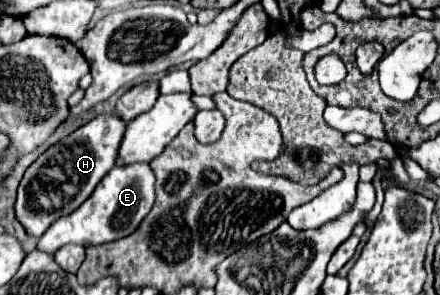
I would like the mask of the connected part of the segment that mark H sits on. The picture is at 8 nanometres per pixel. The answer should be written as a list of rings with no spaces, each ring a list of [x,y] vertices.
[[[100,114],[38,156],[38,160],[26,170],[16,200],[16,216],[30,236],[42,236],[52,222],[72,214],[90,198],[96,184],[116,166],[124,130],[126,122],[118,114]]]

